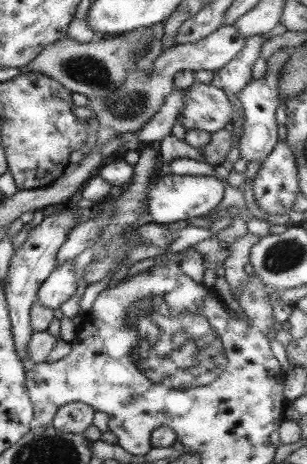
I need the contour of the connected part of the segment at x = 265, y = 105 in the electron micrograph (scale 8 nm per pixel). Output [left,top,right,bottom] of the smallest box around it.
[236,47,291,165]

